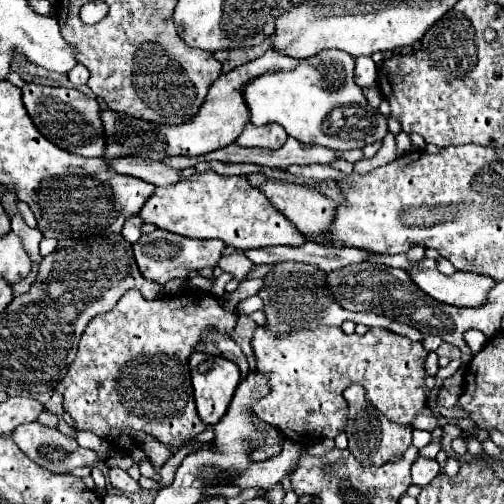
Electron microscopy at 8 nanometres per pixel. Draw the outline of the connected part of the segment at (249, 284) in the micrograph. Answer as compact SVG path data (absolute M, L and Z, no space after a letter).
M263 278L243 280L243 282L237 286L237 290L233 292L233 298L249 298L249 296L257 296L261 288L263 288Z

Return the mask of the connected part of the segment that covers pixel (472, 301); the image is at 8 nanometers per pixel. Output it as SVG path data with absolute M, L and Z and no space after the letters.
M419 270L411 274L411 280L431 298L451 306L481 306L495 280L471 272L455 272L451 276L439 270Z

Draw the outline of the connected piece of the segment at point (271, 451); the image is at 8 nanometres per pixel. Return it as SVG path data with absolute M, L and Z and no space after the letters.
M261 444L261 446L253 446L253 450L251 450L251 458L253 460L267 460L267 458L273 458L275 454L279 454L281 452L281 446L279 444Z

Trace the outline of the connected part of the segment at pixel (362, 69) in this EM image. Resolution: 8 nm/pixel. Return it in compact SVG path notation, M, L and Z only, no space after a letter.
M359 56L355 64L355 84L361 88L377 88L377 64L371 56Z

